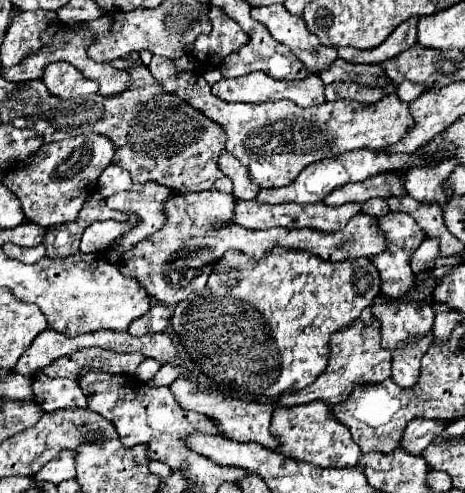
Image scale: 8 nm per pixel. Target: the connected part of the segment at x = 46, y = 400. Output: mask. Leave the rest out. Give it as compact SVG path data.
M43 372L33 376L35 402L43 412L55 412L63 408L85 408L87 398L75 380L49 378Z

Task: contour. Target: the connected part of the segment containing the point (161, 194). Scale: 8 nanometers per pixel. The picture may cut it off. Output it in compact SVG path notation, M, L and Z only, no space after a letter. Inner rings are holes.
M147 182L147 184L135 184L131 190L109 196L107 198L109 208L115 208L115 210L121 210L127 214L135 212L141 216L141 224L135 230L121 236L117 240L117 246L113 246L111 250L125 250L141 240L145 240L157 228L161 228L161 224L165 222L163 206L171 194L175 194L171 188L161 188L161 184Z

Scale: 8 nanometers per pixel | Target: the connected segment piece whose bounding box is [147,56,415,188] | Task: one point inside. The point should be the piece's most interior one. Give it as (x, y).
(276, 152)

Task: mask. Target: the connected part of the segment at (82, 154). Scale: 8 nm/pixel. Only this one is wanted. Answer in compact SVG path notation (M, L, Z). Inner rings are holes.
M101 134L75 136L43 144L25 164L9 170L3 184L21 200L25 218L43 228L75 220L85 198L97 190L97 178L111 164L113 144Z

